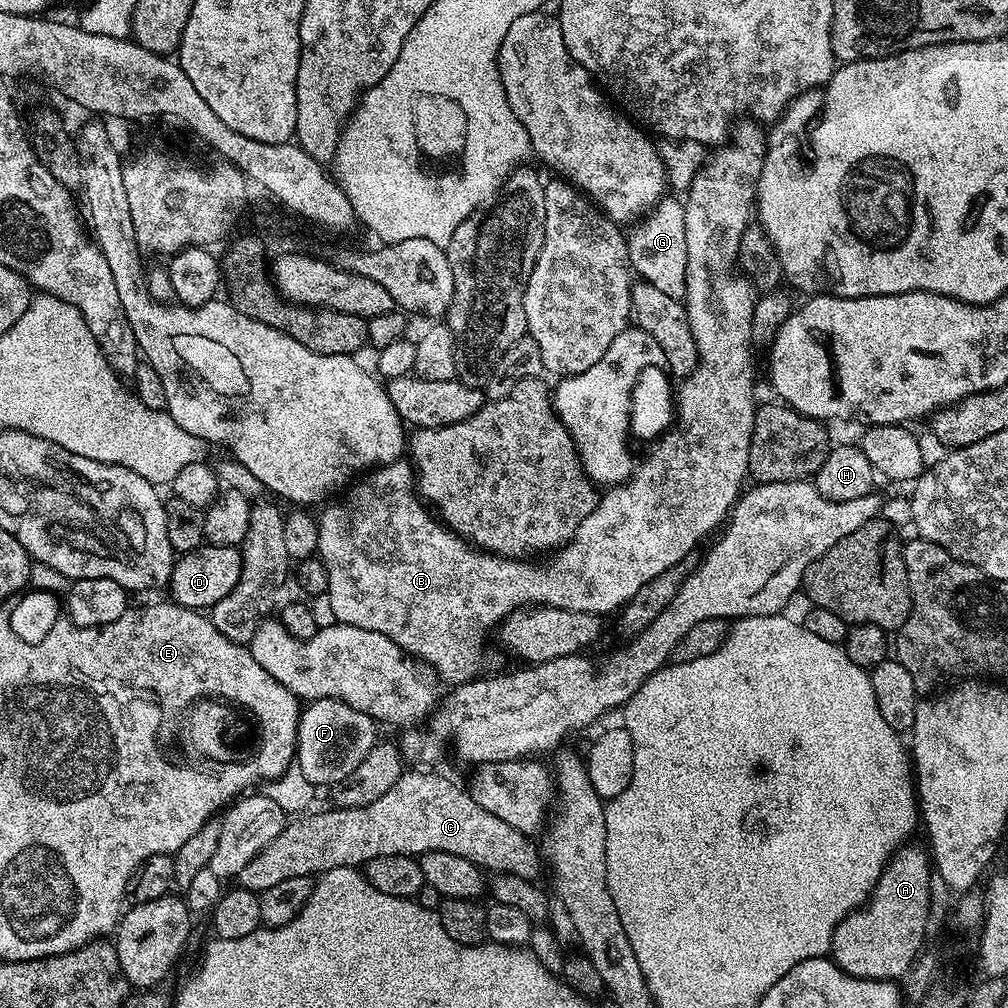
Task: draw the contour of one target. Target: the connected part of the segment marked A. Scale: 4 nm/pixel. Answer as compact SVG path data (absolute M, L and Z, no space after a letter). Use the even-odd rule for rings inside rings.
M911 844L902 846L897 849L895 855L891 857L887 866L884 868L882 875L875 887L872 889L872 893L869 896L868 903L863 907L856 909L845 918L838 927L835 928L834 938L832 939L831 957L837 965L844 972L850 973L854 977L862 977L867 980L900 980L903 979L908 972L911 971L913 964L916 962L919 954L921 953L921 946L923 942L926 942L926 920L929 912L929 878L932 873L932 864L929 855L918 849L910 846Z

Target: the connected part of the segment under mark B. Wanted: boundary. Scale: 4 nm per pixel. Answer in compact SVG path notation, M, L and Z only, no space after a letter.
M737 123L731 129L730 139L719 145L709 155L704 165L698 170L698 174L694 174L694 182L690 182L690 186L686 189L688 200L685 199L683 201L684 217L686 218L686 290L684 291L683 303L688 310L690 330L694 334L694 342L698 346L700 363L696 365L696 369L690 375L683 377L681 384L684 385L680 388L680 394L678 390L678 395L674 400L674 423L651 445L651 448L653 447L652 453L644 461L641 462L640 460L635 465L635 471L627 480L609 487L605 491L608 493L605 496L603 493L597 499L596 509L586 518L582 518L582 526L578 526L574 538L551 557L553 560L549 564L532 564L536 562L528 558L495 556L494 553L485 552L469 544L461 536L457 536L447 524L441 522L429 511L425 501L418 495L414 469L407 459L394 460L390 464L377 467L375 470L361 475L343 495L336 498L341 498L341 500L333 499L327 505L329 508L318 516L318 556L319 559L323 560L328 571L328 591L326 595L330 598L330 606L334 606L334 614L339 623L349 624L350 626L362 626L362 630L374 630L378 634L386 634L386 638L393 640L401 650L431 668L441 681L449 680L449 685L452 686L464 684L468 680L477 679L482 672L480 663L484 660L484 652L480 649L476 636L482 635L487 628L495 629L500 621L505 620L511 612L517 612L520 608L529 606L543 606L546 608L561 608L571 612L605 614L604 612L613 611L612 613L615 613L624 607L624 603L627 600L634 598L634 594L638 594L638 590L642 590L642 586L646 586L646 582L650 582L650 578L658 578L658 574L662 574L662 570L670 570L670 566L680 564L682 561L689 559L693 555L691 552L695 550L696 543L703 536L709 535L708 537L711 537L727 521L736 501L742 495L740 483L746 480L748 476L748 455L750 454L752 427L754 426L757 410L757 405L755 403L752 404L752 353L754 353L754 347L751 342L751 318L754 317L758 292L743 271L738 270L738 261L742 256L740 243L744 235L749 231L748 219L751 221L754 216L756 179L762 174L764 153L766 151L765 131L760 130L761 125L759 123L751 123Z

